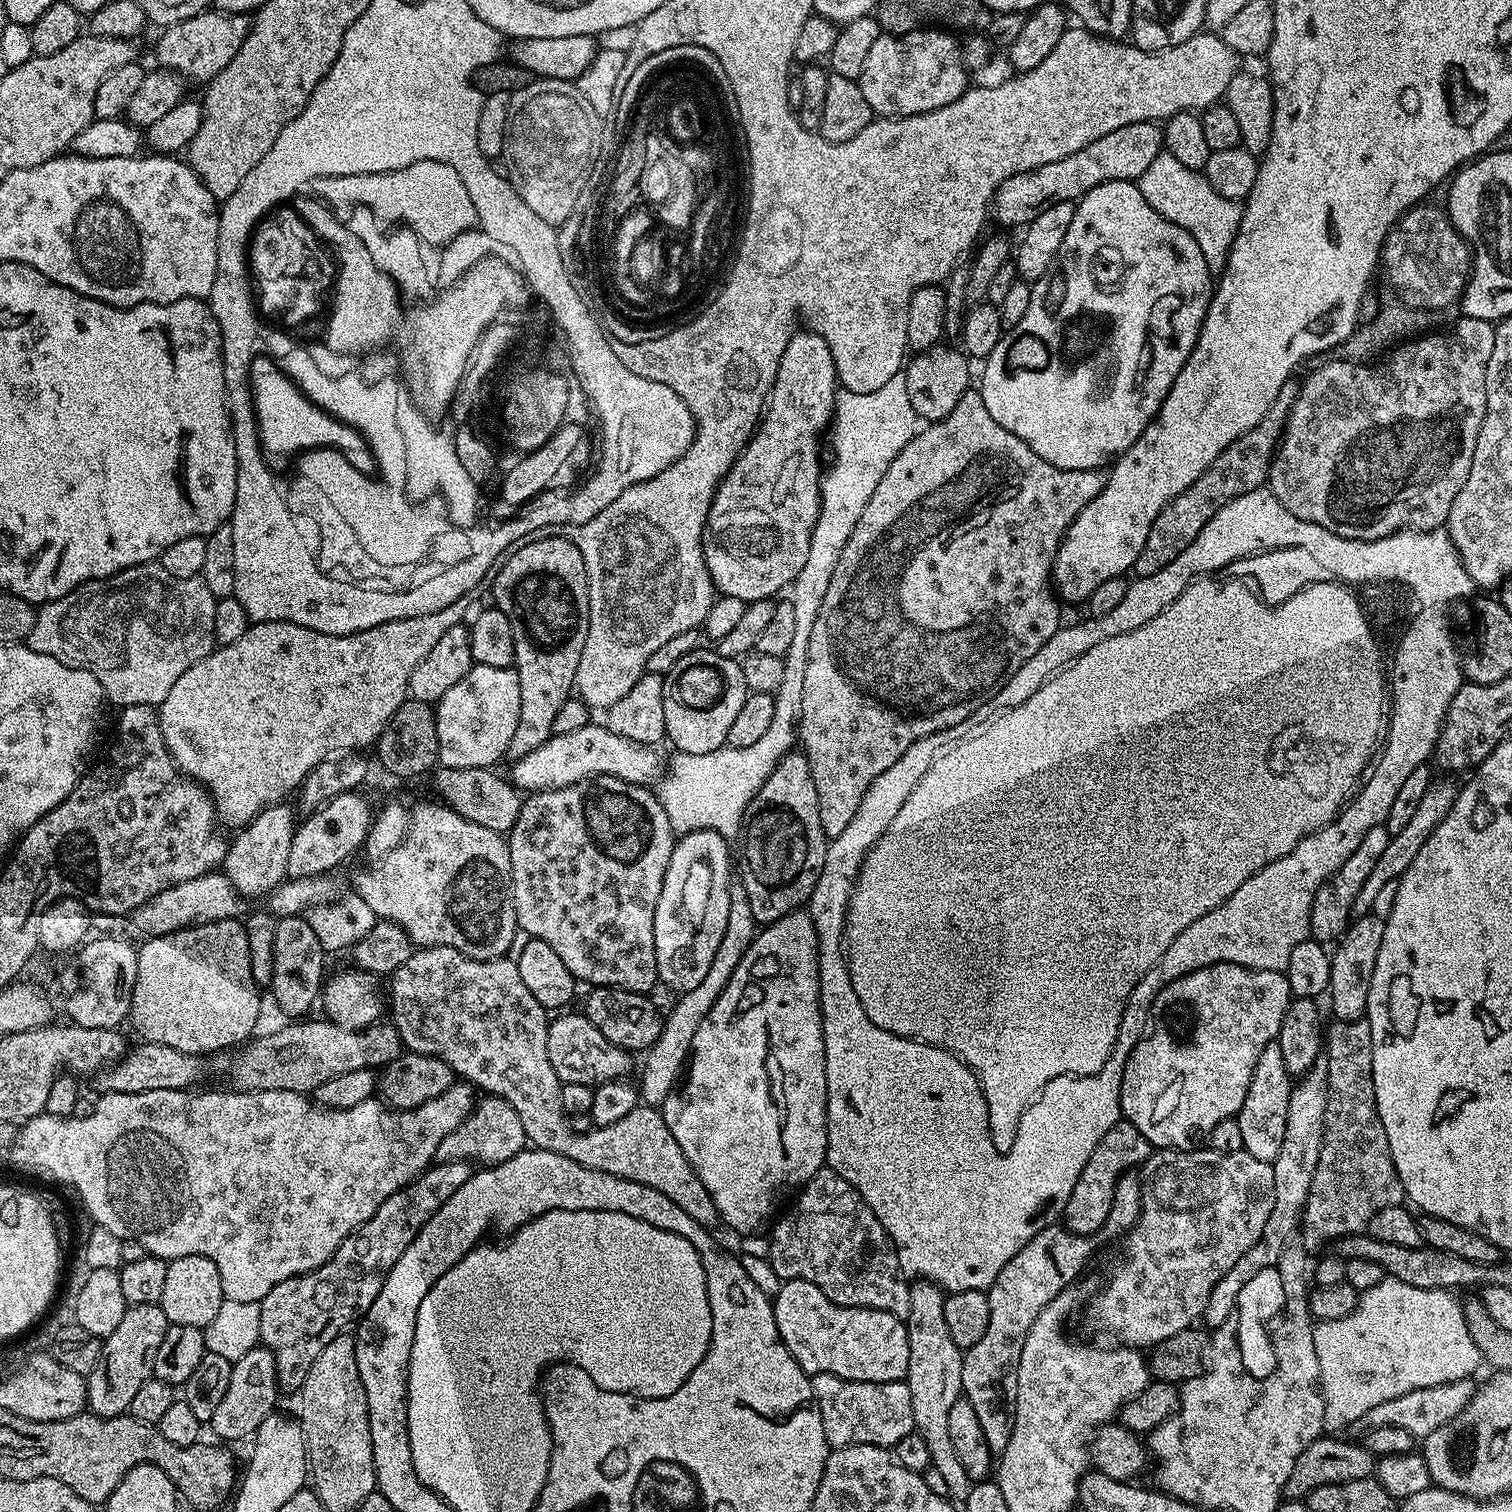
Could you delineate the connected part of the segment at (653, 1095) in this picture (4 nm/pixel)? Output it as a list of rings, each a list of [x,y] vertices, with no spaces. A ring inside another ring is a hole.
[[[742,890],[733,891],[730,918],[726,918],[726,934],[722,934],[722,946],[718,946],[718,954],[714,954],[714,962],[710,965],[706,978],[702,978],[702,982],[694,986],[694,990],[679,993],[677,1000],[680,1001],[663,1017],[663,1030],[643,1053],[644,1073],[641,1074],[640,1080],[638,1079],[638,1091],[645,1105],[663,1105],[664,1099],[677,1087],[692,1051],[694,1034],[698,1034],[698,1026],[702,1026],[702,1018],[710,1014],[710,1006],[714,1006],[714,1002],[718,1002],[718,994],[726,990],[730,974],[734,974],[738,962],[742,962],[742,954],[746,954],[757,931],[758,925],[754,914],[750,914],[750,902],[746,894]]]

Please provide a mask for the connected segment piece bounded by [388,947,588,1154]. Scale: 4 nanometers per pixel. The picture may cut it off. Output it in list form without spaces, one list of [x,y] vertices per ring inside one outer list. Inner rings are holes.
[[[430,947],[430,948],[421,948],[413,951],[413,954],[396,970],[392,973],[390,977],[390,996],[388,992],[388,998],[392,1000],[392,1016],[390,1016],[392,1023],[395,1025],[396,1029],[399,1031],[401,1045],[410,1052],[414,1053],[422,1053],[427,1056],[437,1056],[440,1060],[444,1060],[447,1062],[449,1066],[451,1066],[453,1072],[460,1077],[463,1081],[474,1085],[475,1087],[484,1088],[484,1092],[489,1095],[500,1096],[502,1099],[510,1102],[511,1106],[513,1106],[514,1110],[518,1111],[518,1118],[521,1119],[522,1128],[526,1131],[526,1138],[528,1139],[528,1144],[531,1145],[533,1149],[542,1151],[542,1152],[553,1152],[554,1154],[560,1154],[560,1148],[588,1148],[588,1132],[586,1134],[578,1134],[575,1133],[574,1130],[570,1126],[570,1122],[566,1118],[566,1113],[564,1107],[562,1106],[562,1094],[560,1093],[560,1079],[558,1078],[558,1074],[554,1074],[554,1066],[550,1066],[550,1058],[546,1054],[546,1034],[548,1033],[548,1026],[550,1023],[549,1013],[546,1011],[544,1007],[538,1002],[538,998],[534,998],[534,994],[530,994],[530,990],[527,989],[525,985],[523,985],[522,974],[519,973],[517,964],[513,959],[509,957],[500,957],[496,960],[476,960],[470,959],[470,957],[466,955],[462,955],[462,953],[458,950],[454,950],[453,947]]]

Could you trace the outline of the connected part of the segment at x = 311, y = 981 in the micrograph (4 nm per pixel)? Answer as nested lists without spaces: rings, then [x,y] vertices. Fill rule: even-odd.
[[[282,916],[276,921],[274,934],[274,978],[270,985],[276,1004],[288,1018],[304,1018],[309,1015],[312,1003],[322,996],[325,983],[324,956],[326,949],[318,942],[310,922],[303,916]]]

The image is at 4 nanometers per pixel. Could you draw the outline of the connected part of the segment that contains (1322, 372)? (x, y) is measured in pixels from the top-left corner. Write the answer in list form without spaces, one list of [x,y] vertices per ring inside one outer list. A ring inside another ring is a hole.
[[[1461,315],[1447,330],[1436,330],[1395,345],[1379,362],[1357,362],[1339,358],[1340,360],[1322,365],[1317,372],[1310,373],[1305,378],[1304,385],[1299,385],[1276,454],[1268,468],[1266,484],[1274,498],[1278,498],[1278,502],[1282,502],[1282,506],[1286,506],[1286,510],[1290,510],[1294,518],[1314,522],[1342,538],[1377,540],[1405,530],[1429,532],[1432,528],[1444,528],[1448,523],[1450,506],[1454,506],[1454,498],[1458,498],[1458,490],[1466,486],[1470,462],[1474,462],[1478,430],[1482,430],[1482,422],[1486,418],[1486,362],[1490,362],[1490,353],[1494,350],[1495,333],[1493,321]]]

